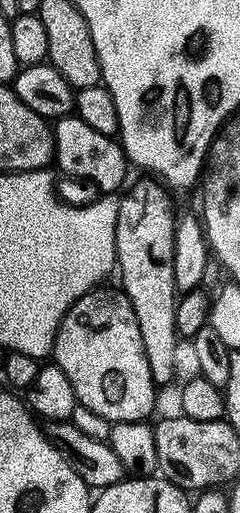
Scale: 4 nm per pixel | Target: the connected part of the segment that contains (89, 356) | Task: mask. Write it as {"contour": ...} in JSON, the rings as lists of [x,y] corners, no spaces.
{"contour":[[[97,287],[82,295],[66,311],[52,344],[51,360],[70,379],[74,395],[105,423],[151,418],[158,386],[146,363],[146,334],[138,329],[130,299],[120,287]]]}

